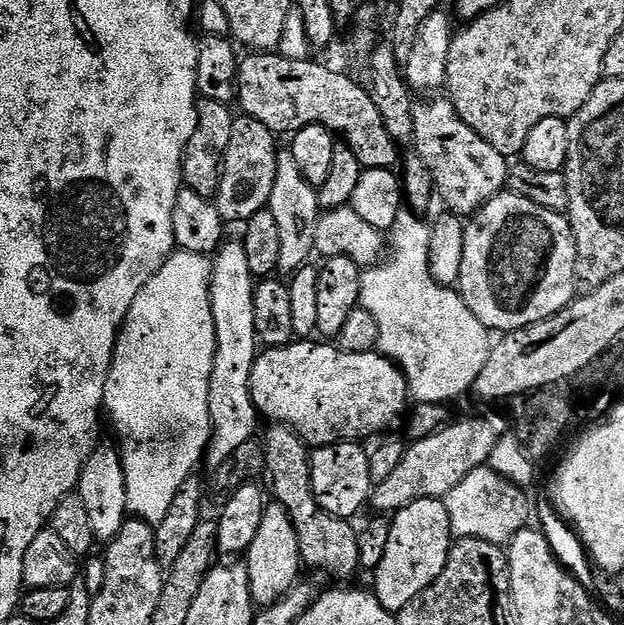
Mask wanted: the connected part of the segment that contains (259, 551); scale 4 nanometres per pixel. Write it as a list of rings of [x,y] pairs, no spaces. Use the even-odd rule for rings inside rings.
[[[271,503],[261,515],[261,528],[245,554],[249,571],[249,591],[256,606],[272,605],[282,599],[300,580],[301,558],[297,531],[285,511],[285,507]]]

